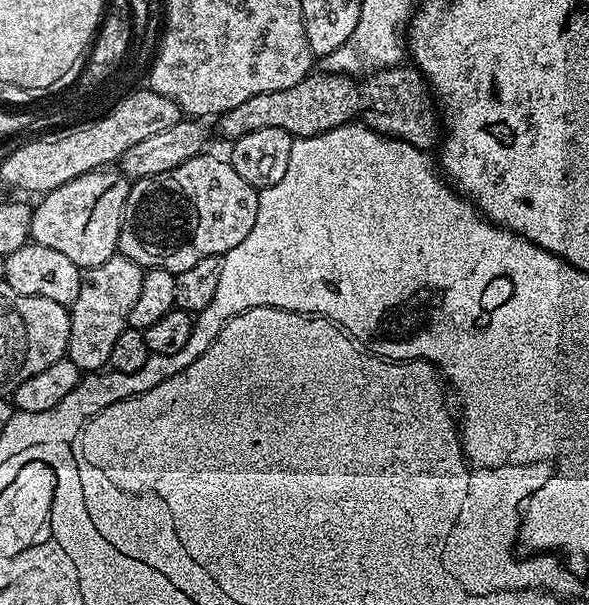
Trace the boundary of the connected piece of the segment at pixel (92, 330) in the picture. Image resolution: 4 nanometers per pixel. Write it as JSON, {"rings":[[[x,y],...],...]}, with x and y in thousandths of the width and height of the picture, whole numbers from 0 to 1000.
{"rings":[[[202,417],[166,440],[149,441],[138,461],[134,489],[127,489],[117,516],[117,577],[114,590],[141,615],[165,615],[183,607],[188,575],[202,549],[219,537],[219,517],[236,476],[243,469],[246,446]]]}

